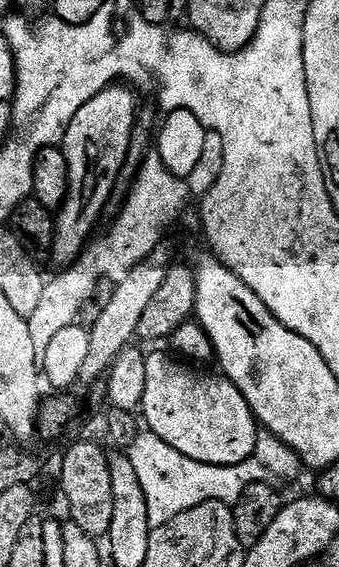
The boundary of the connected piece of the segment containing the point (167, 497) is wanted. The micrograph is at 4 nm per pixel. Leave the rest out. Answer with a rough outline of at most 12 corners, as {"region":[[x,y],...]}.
{"region":[[268,431],[256,458],[209,466],[150,433],[127,454],[153,529],[199,504],[234,506],[245,488],[303,473]]}

